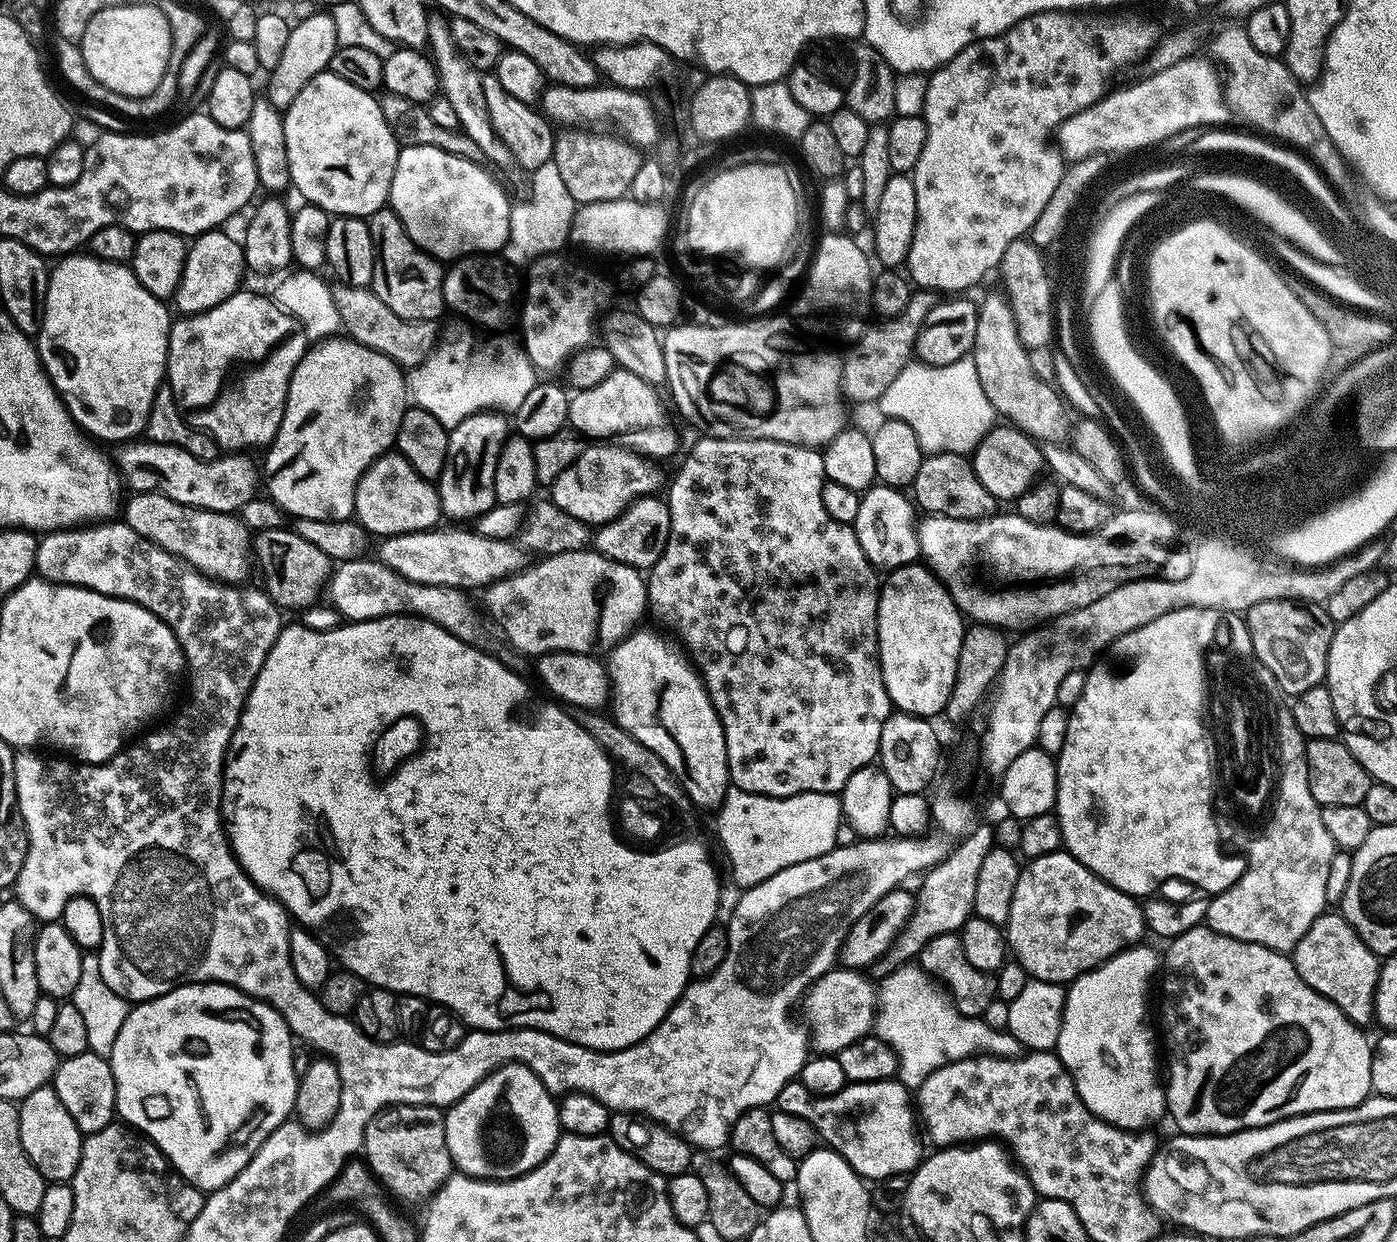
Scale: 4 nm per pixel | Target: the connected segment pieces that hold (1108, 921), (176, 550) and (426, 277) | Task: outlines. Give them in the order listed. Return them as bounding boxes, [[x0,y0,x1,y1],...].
[[1006,850,1146,985],[122,492,250,586],[367,207,446,320]]

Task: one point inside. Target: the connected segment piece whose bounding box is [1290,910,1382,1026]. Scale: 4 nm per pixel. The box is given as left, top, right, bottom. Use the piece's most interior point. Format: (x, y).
(1331, 959)

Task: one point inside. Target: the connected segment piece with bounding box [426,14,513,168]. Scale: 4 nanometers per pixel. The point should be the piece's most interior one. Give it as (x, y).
(460, 82)

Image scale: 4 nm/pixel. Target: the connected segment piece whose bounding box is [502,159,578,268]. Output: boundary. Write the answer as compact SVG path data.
M547 160L533 171L530 180L530 194L524 206L515 205L508 223L508 234L502 249L503 259L511 266L526 268L540 256L561 251L570 237L571 222L577 210L576 200L566 187L555 162Z

